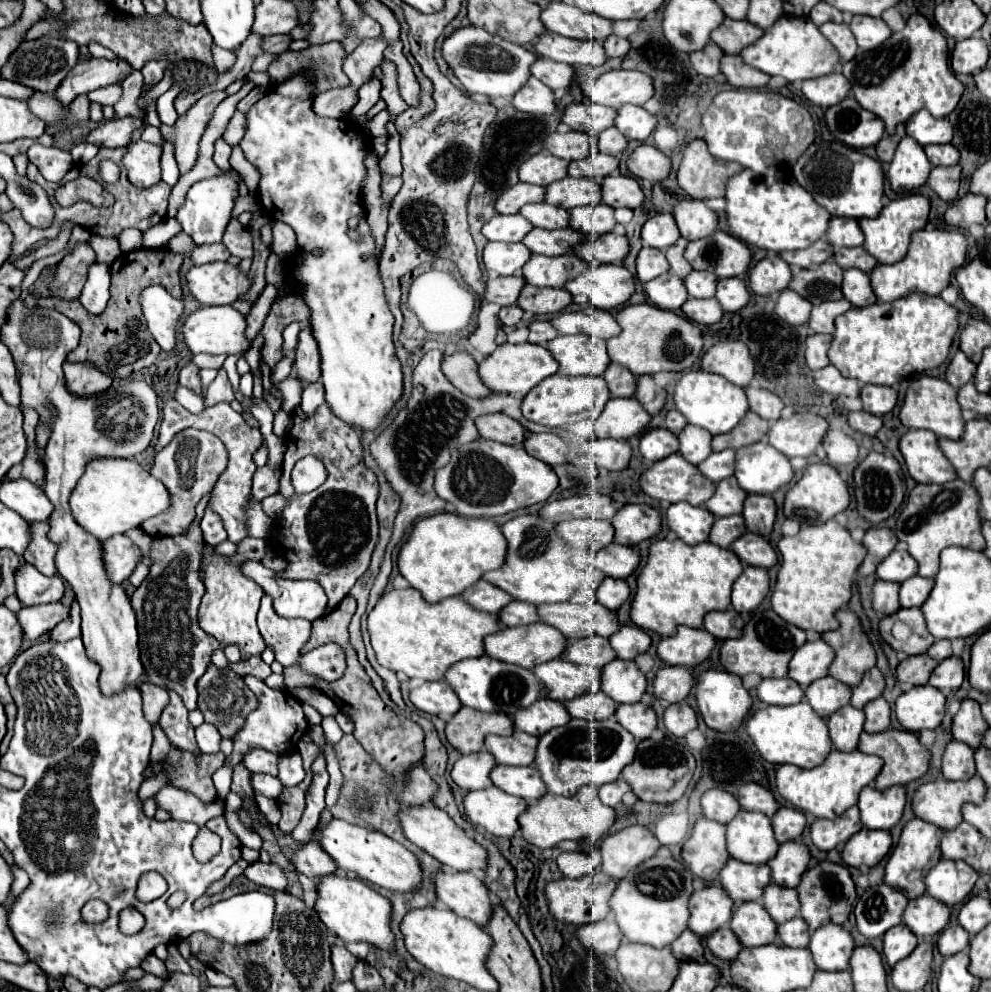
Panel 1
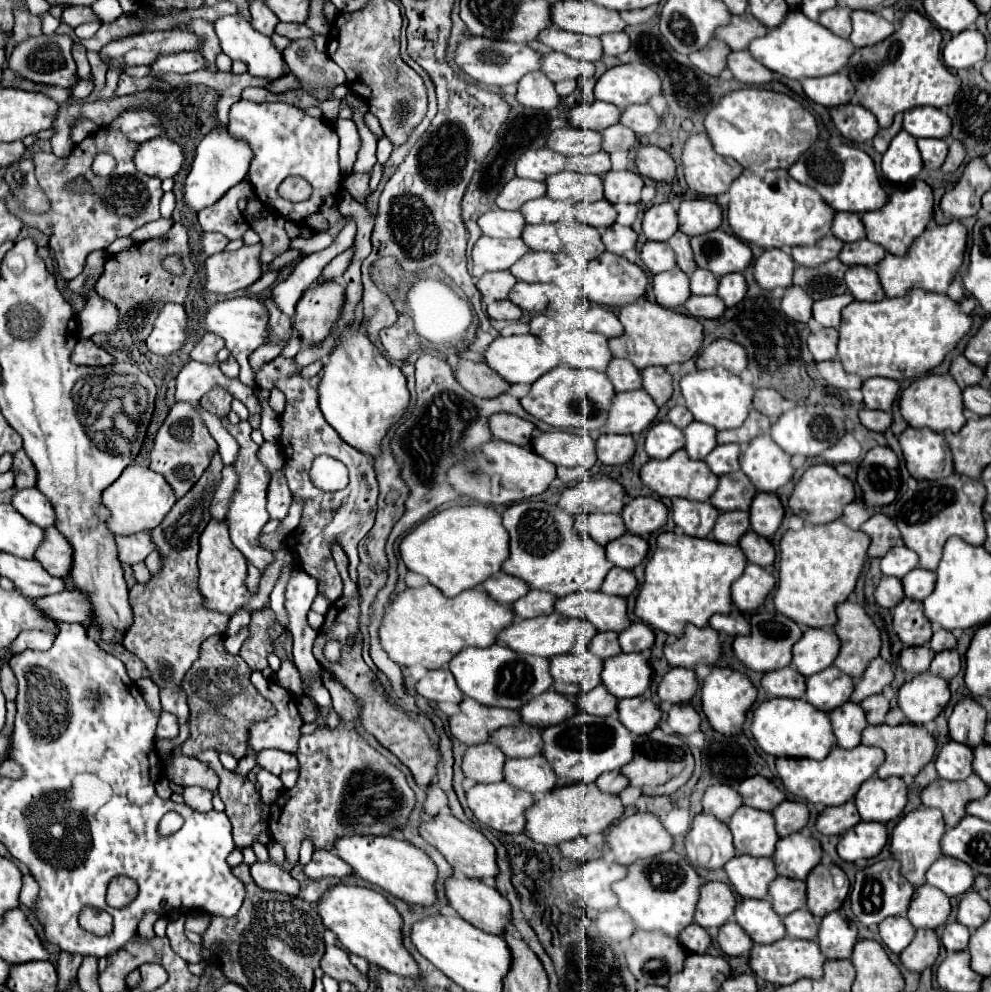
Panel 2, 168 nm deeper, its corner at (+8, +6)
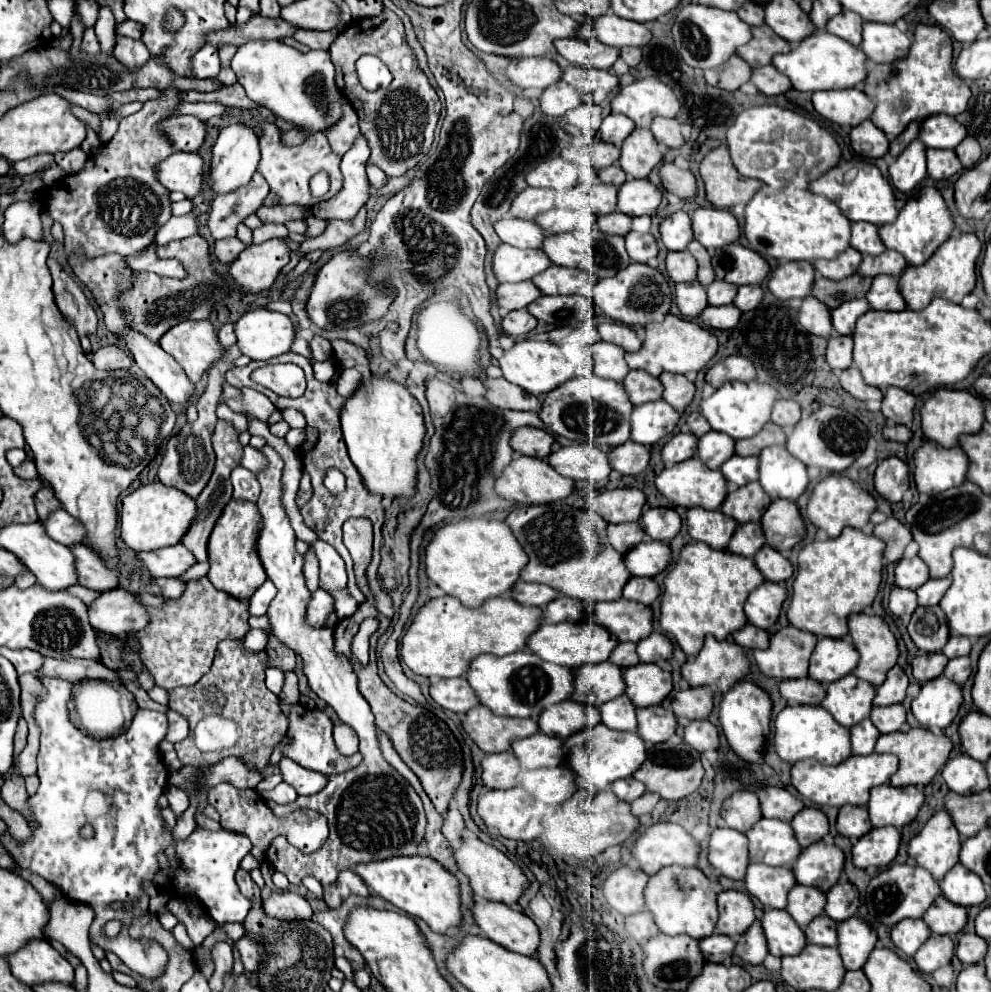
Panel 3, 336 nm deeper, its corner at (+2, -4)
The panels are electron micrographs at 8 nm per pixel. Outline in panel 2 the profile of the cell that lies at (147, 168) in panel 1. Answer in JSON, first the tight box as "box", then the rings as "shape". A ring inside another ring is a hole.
{"box":[135,135,185,179],"shape":[[[165,135],[141,143],[135,155],[137,169],[145,175],[159,177],[159,179],[175,177],[183,161],[185,161],[185,155],[181,145]]]}

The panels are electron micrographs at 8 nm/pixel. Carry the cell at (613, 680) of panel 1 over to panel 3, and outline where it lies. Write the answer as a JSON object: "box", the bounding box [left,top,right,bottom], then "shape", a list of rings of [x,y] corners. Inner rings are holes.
{"box":[623,663,673,707],"shape":[[[647,663],[623,669],[623,683],[625,695],[631,699],[635,707],[659,705],[673,689],[671,673]]]}

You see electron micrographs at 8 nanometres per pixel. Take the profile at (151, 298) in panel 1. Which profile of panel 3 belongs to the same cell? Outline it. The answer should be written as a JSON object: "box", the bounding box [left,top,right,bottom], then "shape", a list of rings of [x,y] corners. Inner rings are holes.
{"box":[159,319,221,383],"shape":[[[207,319],[177,323],[161,337],[159,345],[185,369],[193,383],[221,357],[219,339]]]}

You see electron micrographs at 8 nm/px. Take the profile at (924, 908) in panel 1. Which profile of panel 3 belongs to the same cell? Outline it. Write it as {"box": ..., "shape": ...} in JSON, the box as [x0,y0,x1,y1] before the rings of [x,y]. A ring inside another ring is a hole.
{"box":[923,895,967,935],"shape":[[[939,895],[929,911],[925,911],[923,921],[929,925],[931,933],[937,935],[955,935],[959,933],[967,923],[967,911],[965,907],[959,907],[951,901],[947,901],[943,895]]]}

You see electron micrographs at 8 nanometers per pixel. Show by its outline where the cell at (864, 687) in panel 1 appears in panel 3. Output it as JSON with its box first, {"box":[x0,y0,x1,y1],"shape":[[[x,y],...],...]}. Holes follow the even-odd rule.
{"box":[873,665,909,705],"shape":[[[895,665],[889,673],[883,685],[877,687],[875,691],[875,699],[873,705],[893,705],[893,703],[901,703],[905,699],[905,691],[909,687],[909,679],[903,673],[903,669],[899,665]]]}

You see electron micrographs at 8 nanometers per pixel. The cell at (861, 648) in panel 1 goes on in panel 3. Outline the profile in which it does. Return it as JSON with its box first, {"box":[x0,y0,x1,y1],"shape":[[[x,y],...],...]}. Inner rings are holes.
{"box":[849,613,899,687],"shape":[[[853,613],[849,615],[849,635],[859,651],[859,663],[851,673],[879,687],[887,671],[897,663],[899,651],[893,633],[881,617]]]}

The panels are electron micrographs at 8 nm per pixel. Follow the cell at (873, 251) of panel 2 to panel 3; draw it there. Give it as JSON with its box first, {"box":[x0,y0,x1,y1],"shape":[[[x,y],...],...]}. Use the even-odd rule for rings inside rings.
{"box":[857,251,907,277],"shape":[[[883,251],[877,257],[871,255],[863,255],[863,261],[857,269],[859,275],[867,275],[867,277],[875,277],[875,275],[901,275],[903,269],[907,267],[903,255],[899,255],[897,251]]]}

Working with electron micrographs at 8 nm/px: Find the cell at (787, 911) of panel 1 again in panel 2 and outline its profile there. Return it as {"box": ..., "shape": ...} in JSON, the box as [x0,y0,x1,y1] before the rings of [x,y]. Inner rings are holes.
{"box":[769,877,807,917],"shape":[[[777,877],[771,883],[769,897],[771,897],[775,913],[781,915],[781,917],[787,917],[789,913],[793,913],[793,911],[797,911],[799,907],[805,905],[807,885],[805,885],[805,881],[799,881],[799,879]]]}

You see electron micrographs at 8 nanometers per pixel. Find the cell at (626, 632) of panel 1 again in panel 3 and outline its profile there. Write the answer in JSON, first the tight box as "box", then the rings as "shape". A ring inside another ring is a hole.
{"box":[637,633,673,663],"shape":[[[651,633],[637,643],[637,655],[643,663],[657,663],[659,659],[669,659],[673,651],[671,641],[661,633]]]}

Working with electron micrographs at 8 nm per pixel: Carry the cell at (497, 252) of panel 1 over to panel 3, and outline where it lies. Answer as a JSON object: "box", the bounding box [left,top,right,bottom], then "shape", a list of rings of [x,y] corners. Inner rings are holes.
{"box":[491,243,551,283],"shape":[[[501,243],[493,253],[491,267],[499,283],[531,281],[533,275],[545,271],[551,265],[549,257],[541,249],[517,249]]]}

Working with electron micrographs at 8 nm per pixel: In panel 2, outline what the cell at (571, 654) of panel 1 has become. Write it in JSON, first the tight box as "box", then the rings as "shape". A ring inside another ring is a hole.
{"box":[591,633,621,659],"shape":[[[597,633],[593,643],[591,643],[591,653],[601,657],[601,659],[609,659],[621,653],[621,645],[619,645],[619,635],[617,633]]]}

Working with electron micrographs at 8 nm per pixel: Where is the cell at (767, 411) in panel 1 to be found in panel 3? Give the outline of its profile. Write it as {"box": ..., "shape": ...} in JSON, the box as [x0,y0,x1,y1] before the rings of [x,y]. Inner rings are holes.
{"box":[771,399,801,427],"shape":[[[777,399],[777,403],[773,405],[773,413],[771,413],[771,421],[779,427],[793,427],[797,421],[801,419],[801,411],[799,405],[791,399]]]}

